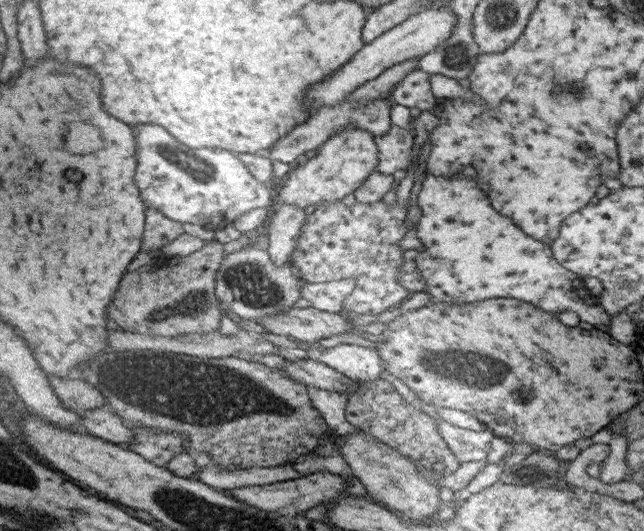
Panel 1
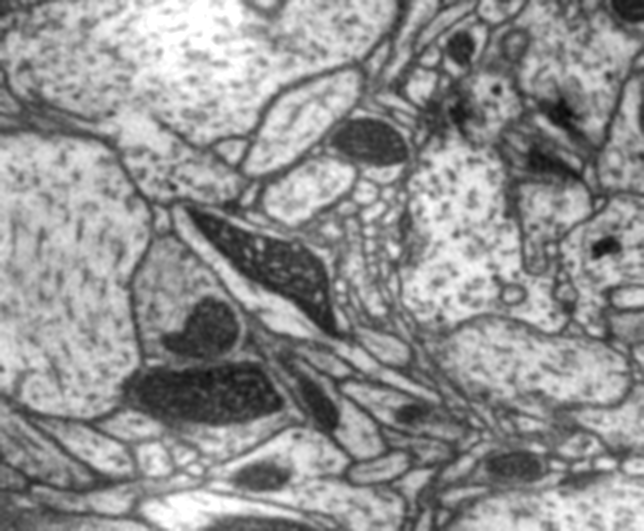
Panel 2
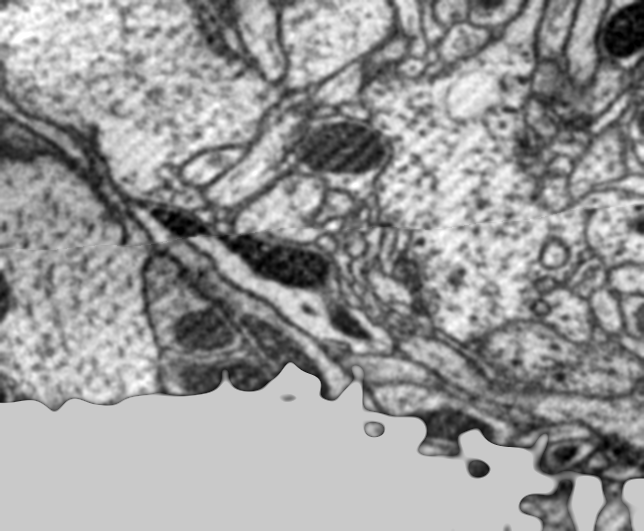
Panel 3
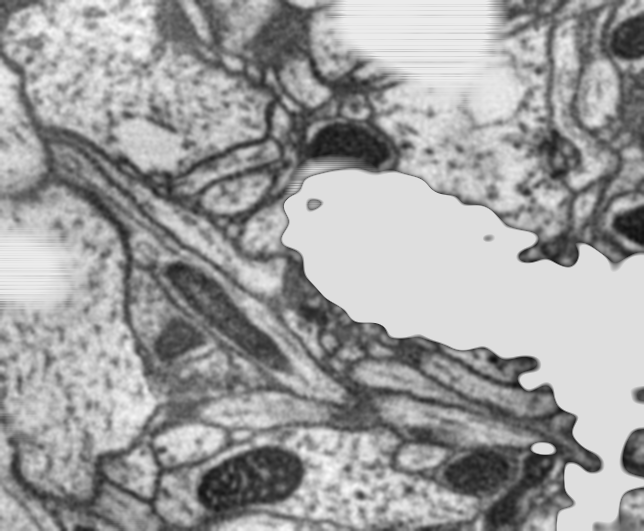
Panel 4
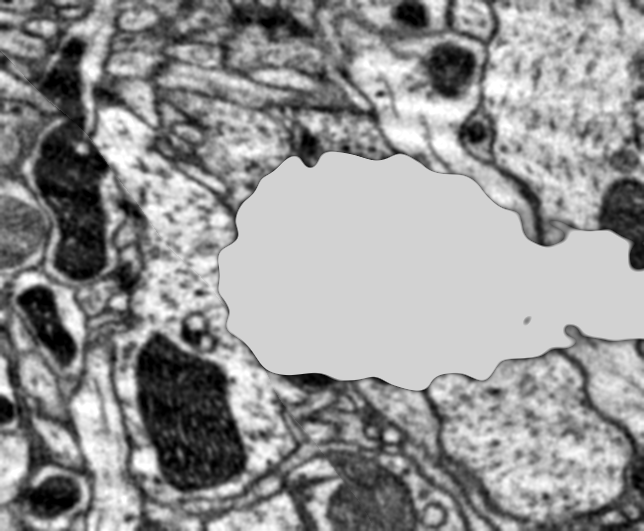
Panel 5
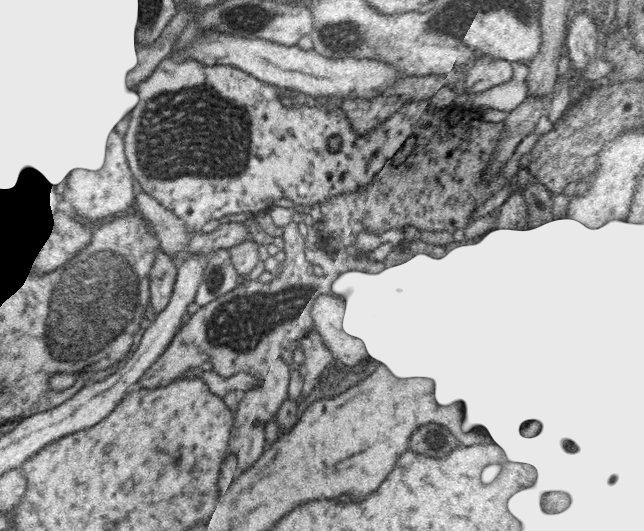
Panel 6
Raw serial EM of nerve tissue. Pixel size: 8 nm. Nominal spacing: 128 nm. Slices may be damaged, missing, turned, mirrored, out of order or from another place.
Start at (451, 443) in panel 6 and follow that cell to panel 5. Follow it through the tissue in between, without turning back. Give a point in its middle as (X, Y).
(478, 138)

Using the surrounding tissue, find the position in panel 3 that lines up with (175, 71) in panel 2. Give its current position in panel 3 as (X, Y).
(167, 77)

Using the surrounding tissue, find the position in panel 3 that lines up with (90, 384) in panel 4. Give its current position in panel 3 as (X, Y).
(106, 382)

